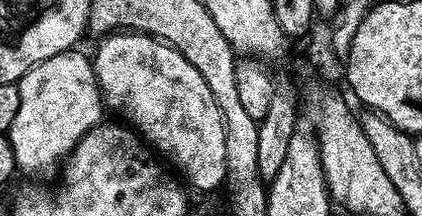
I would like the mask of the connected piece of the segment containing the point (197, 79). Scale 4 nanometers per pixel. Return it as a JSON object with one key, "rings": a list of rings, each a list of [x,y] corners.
{"rings":[[[114,31],[102,36],[98,41],[101,42],[97,45],[97,54],[94,52],[91,60],[101,88],[104,108],[114,109],[117,113],[125,112],[124,120],[190,186],[193,184],[197,189],[222,188],[225,185],[225,156],[227,155],[225,124],[223,115],[215,103],[215,95],[211,95],[211,87],[207,87],[203,75],[199,75],[199,71],[195,71],[195,67],[191,67],[191,63],[187,63],[187,59],[179,55],[179,51],[175,51],[166,41],[160,41],[158,37],[149,37],[146,33]]]}

